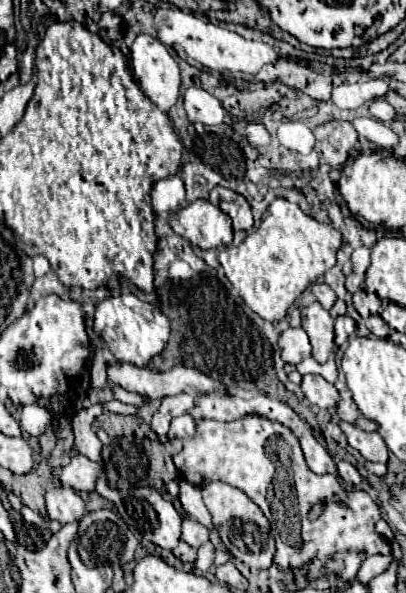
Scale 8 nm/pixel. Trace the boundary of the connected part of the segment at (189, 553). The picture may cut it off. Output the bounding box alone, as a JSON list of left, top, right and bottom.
[173,542,197,562]

